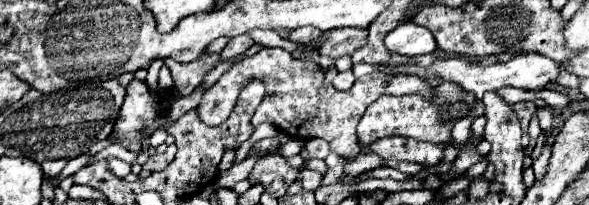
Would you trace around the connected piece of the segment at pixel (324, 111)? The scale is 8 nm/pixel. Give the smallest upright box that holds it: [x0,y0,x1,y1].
[198,47,434,159]

